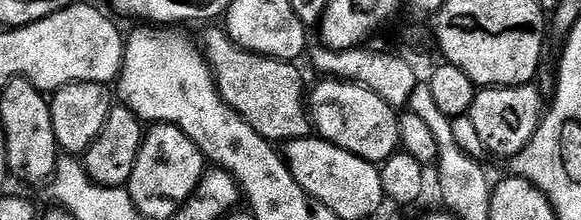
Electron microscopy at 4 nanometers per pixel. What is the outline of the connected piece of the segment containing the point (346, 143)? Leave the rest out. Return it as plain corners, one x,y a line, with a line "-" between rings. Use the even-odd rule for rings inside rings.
334,77
323,78
323,83
318,83
308,91
308,114
313,130
321,138
335,143
340,149
352,153
369,163
381,165
399,150
399,116
395,108
385,102
376,92
359,83
339,81

